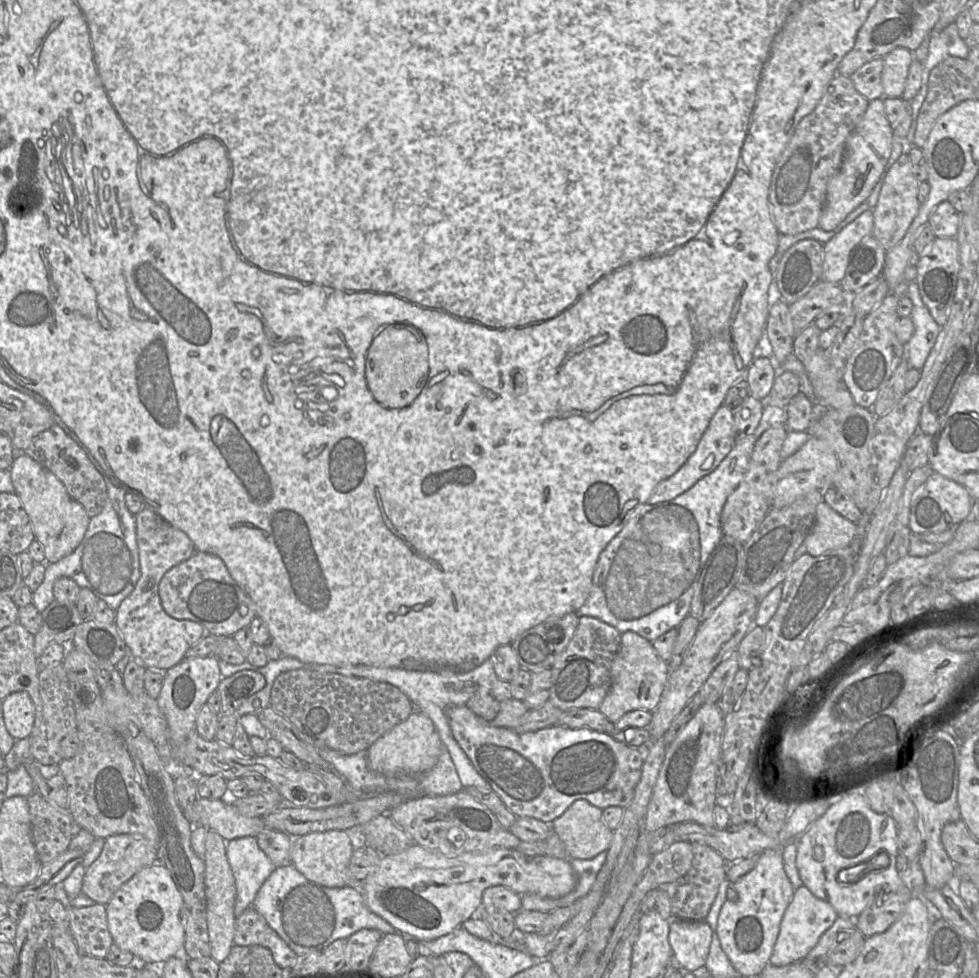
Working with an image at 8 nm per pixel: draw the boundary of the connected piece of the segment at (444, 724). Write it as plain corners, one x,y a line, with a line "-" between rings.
282,656
276,660
269,660
268,663
262,667
254,666
247,661
241,664
219,661
219,668
223,677
229,677
243,670
253,670
262,674
265,678
265,687
247,699
237,710
236,716
238,718
245,714
256,714
262,709
271,706
270,695
275,679
280,674
290,670
305,669
319,673
339,674
346,677
366,678
372,681
391,684
409,698
416,710
430,718
438,731
443,748
445,748
451,756
463,788
475,788
482,794
490,794
493,792
490,785
478,774
465,752
453,737
447,718
448,709
451,707
467,705
469,700
474,696
491,693
493,683
498,678
490,660
484,661
480,666
466,673
412,671
401,668
374,667
368,665
337,667
330,664
305,663
288,656

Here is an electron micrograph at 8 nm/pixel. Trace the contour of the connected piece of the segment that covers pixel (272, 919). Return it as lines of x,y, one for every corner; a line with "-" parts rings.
292,864
274,868
257,892
252,906
297,956
321,953
333,941
364,928
378,930
382,934
396,932
367,907
358,888
321,886
308,880

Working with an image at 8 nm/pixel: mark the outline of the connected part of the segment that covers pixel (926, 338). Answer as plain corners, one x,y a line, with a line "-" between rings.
916,281
907,282
907,296
912,303
913,335
907,343
908,364
921,370
933,348
941,327
935,322
922,301

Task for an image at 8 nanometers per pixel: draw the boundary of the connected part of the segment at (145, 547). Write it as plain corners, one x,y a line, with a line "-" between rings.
148,506
134,516
141,575
131,594
115,610
114,624
133,659
146,668
167,670
182,662
187,651
206,635
204,627
199,623
190,619
176,619
166,613
158,592
164,574
191,557
196,552
195,546
185,532
164,520

